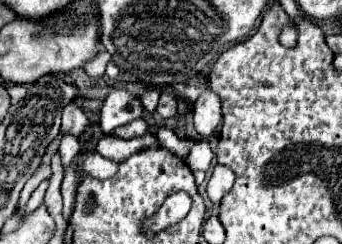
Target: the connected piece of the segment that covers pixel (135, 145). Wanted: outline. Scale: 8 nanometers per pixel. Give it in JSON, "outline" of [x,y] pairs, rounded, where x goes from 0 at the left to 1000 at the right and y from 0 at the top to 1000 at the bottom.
{"outline":[[[444,545],[415,553],[415,561],[392,561],[392,570],[345,570],[345,561],[327,561],[327,553],[304,553],[287,578],[281,619],[310,652],[333,652],[339,668],[357,668],[380,635],[392,635],[415,611],[433,611],[433,602],[462,602],[462,578]]]}

